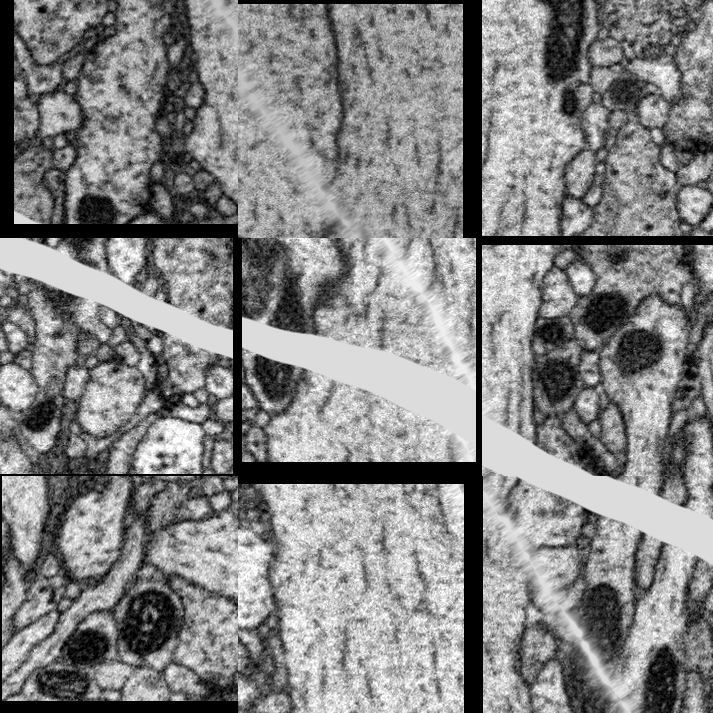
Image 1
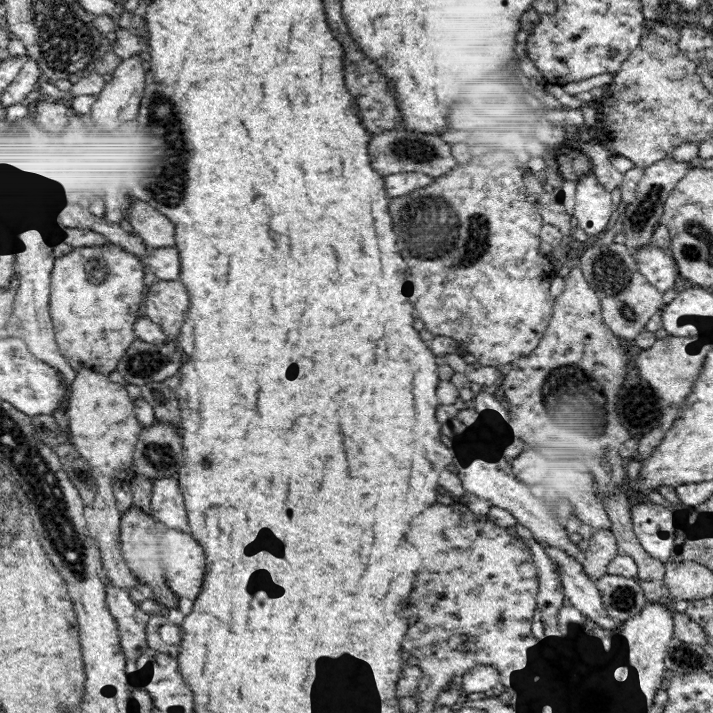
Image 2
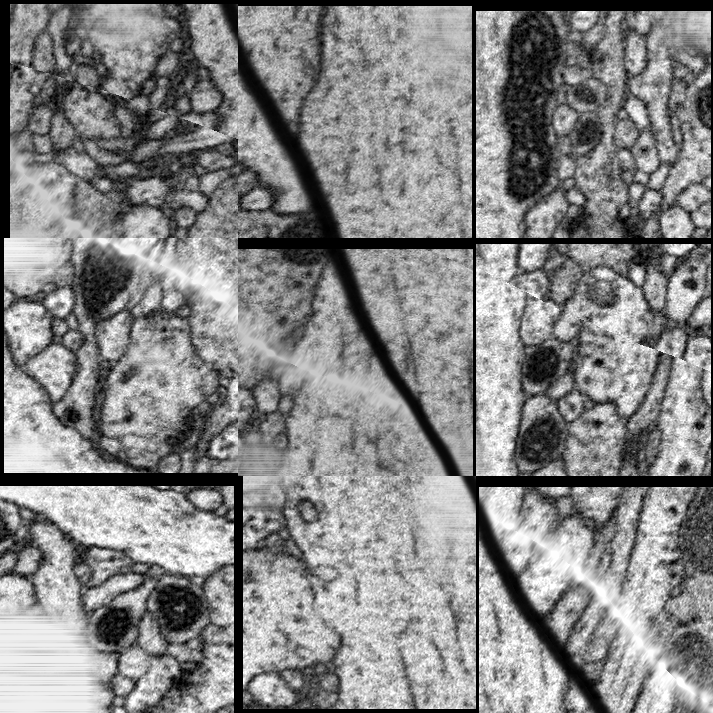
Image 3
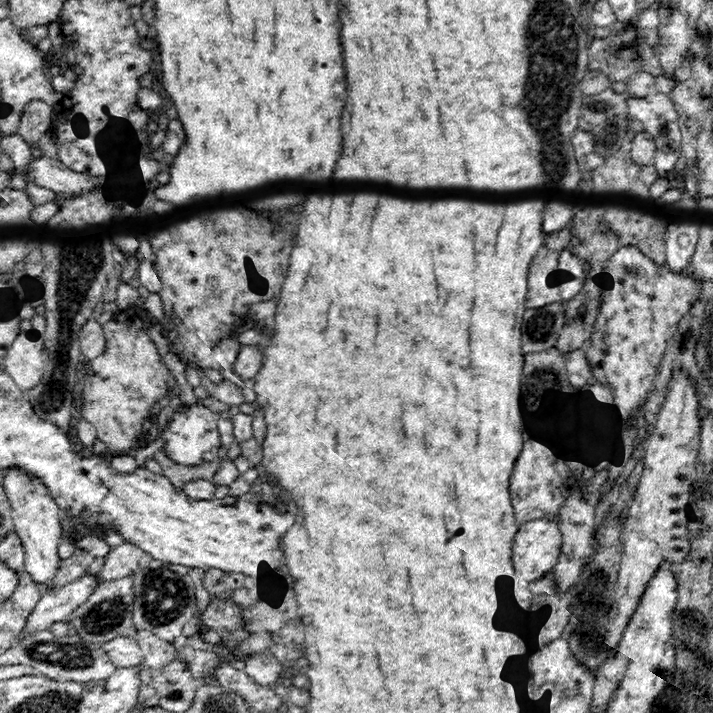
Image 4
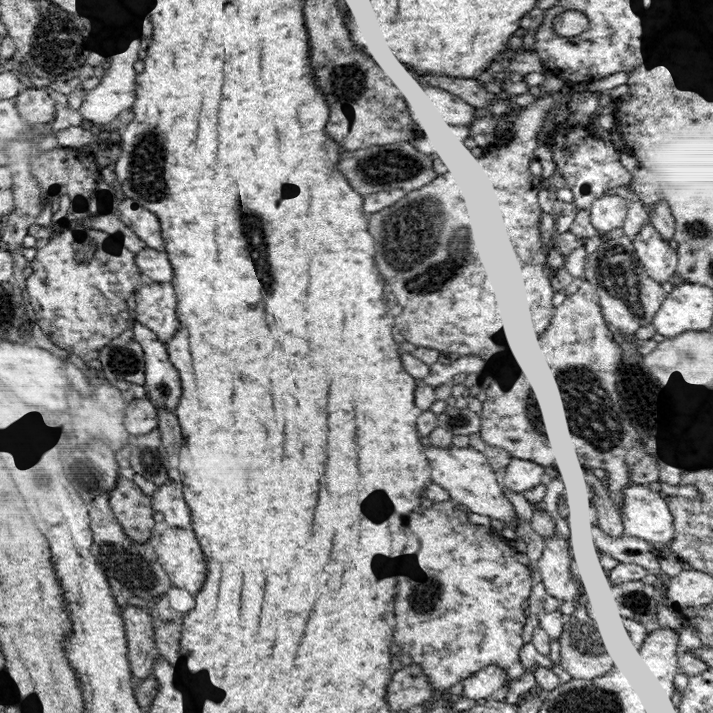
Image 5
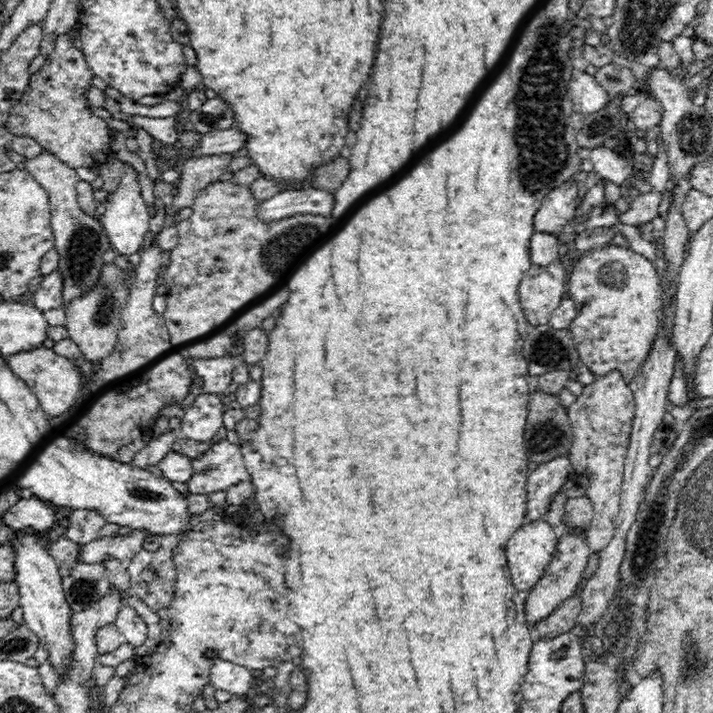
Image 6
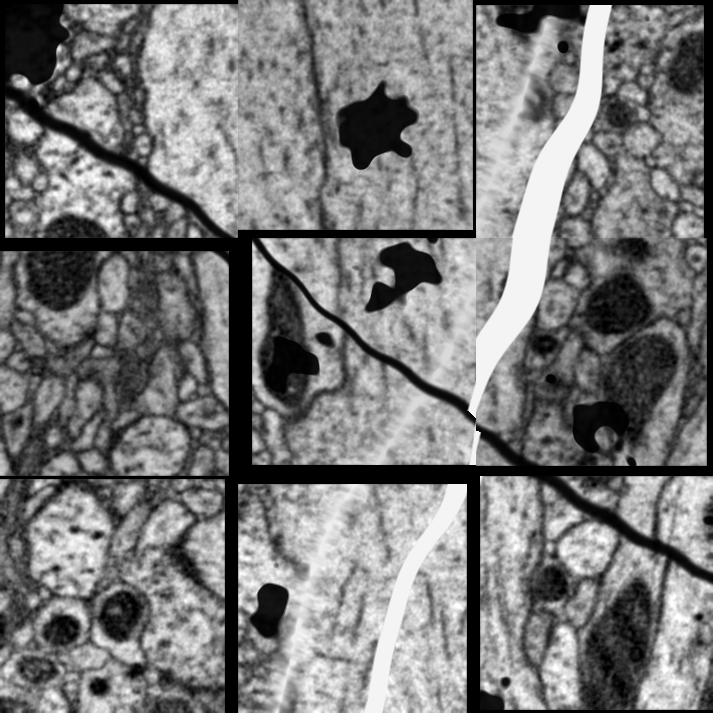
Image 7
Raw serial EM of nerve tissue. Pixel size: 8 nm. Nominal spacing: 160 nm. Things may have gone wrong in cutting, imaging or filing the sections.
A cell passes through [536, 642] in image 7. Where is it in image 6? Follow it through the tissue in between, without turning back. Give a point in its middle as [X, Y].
[565, 577]

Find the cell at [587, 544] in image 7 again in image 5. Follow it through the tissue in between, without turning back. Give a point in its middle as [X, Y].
[178, 552]

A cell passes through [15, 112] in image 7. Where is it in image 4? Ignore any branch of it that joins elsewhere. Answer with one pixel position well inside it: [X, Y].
[51, 173]

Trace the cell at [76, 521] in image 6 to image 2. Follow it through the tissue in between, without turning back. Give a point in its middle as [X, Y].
[578, 487]

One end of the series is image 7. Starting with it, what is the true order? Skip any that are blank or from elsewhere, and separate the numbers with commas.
7, 1, 4, 3, 6, 2, 5

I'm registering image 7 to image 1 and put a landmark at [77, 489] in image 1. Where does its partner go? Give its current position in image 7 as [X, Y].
[47, 483]

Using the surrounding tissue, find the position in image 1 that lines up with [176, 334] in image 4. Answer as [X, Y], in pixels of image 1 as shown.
[165, 361]

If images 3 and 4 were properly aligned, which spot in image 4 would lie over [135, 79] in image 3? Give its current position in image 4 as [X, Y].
[120, 109]

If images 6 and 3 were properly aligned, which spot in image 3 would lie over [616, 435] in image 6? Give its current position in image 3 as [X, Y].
[609, 452]

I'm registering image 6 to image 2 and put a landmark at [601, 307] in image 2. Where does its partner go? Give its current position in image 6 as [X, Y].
[119, 316]

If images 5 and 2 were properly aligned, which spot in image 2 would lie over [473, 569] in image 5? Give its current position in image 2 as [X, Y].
[479, 556]

